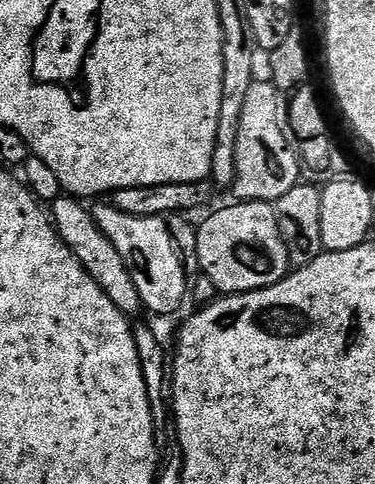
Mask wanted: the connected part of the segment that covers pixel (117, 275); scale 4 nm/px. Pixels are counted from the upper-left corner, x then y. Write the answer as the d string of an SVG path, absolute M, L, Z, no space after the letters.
M69 195L61 196L54 201L52 220L63 243L74 252L76 259L80 259L80 263L88 271L88 275L92 275L92 279L96 279L96 283L100 283L100 291L104 291L104 295L108 295L108 299L112 299L112 303L116 303L116 307L120 307L120 311L127 317L137 318L137 313L143 312L144 306L140 299L140 291L136 291L136 283L132 283L132 275L128 271L124 259L120 259L120 251L116 251L116 247L112 247L112 239L108 239L108 235L104 235L104 231L100 231L93 212L89 208L85 209L82 206L85 204L79 198Z

